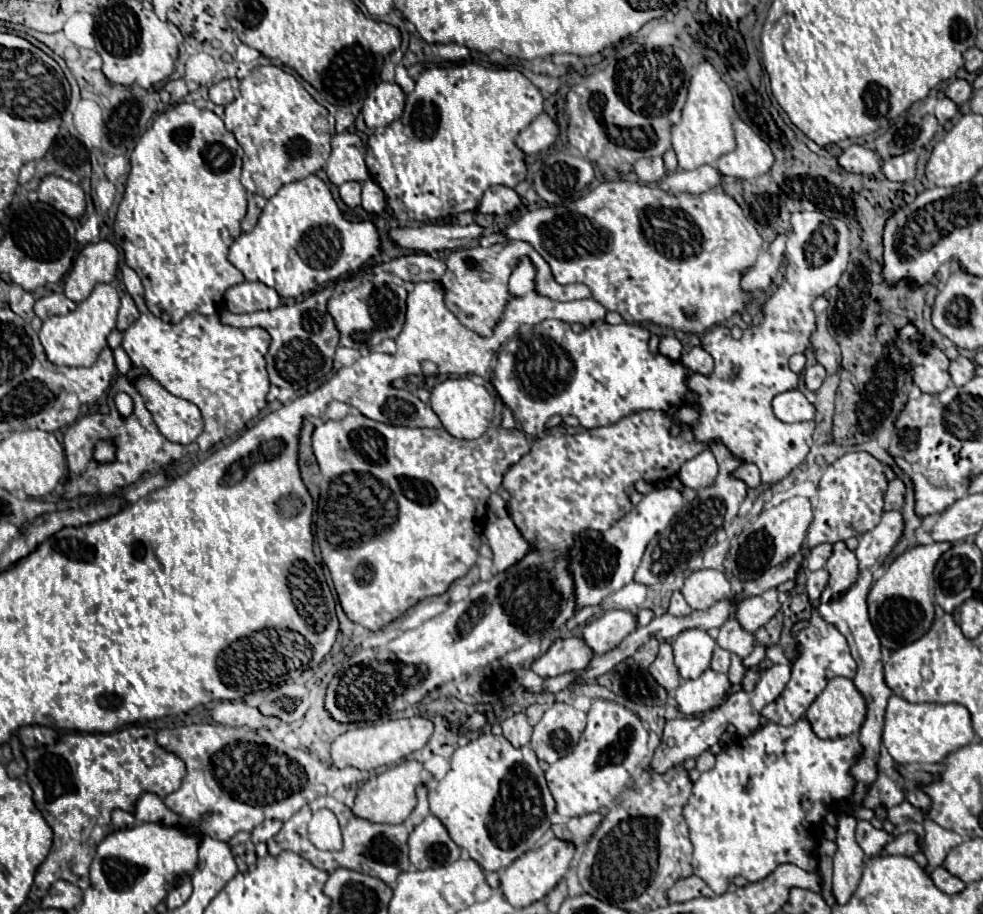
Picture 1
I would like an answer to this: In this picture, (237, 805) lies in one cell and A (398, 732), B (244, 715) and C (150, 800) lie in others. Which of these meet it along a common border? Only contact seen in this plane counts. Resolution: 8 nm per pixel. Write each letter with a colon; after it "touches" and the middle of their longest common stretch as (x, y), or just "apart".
A: touches (352, 766)
B: touches (239, 726)
C: touches (175, 812)

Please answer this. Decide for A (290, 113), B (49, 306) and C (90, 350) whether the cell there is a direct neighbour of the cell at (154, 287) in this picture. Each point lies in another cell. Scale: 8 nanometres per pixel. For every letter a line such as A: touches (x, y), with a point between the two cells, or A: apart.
A: touches (242, 155)
B: apart
C: apart

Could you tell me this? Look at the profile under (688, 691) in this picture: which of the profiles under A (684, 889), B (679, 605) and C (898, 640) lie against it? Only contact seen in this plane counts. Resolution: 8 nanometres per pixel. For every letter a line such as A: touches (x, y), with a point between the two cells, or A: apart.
A: apart
B: apart
C: apart

